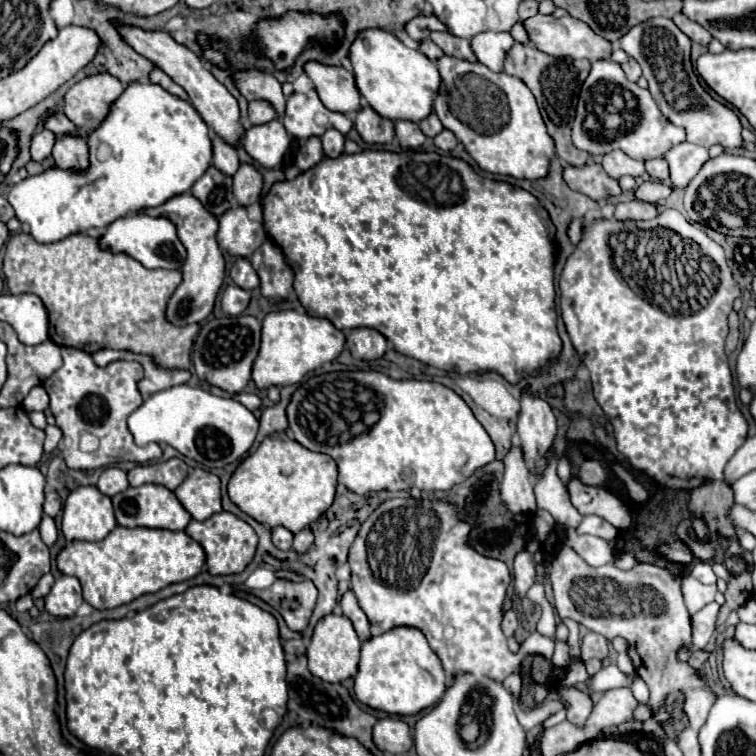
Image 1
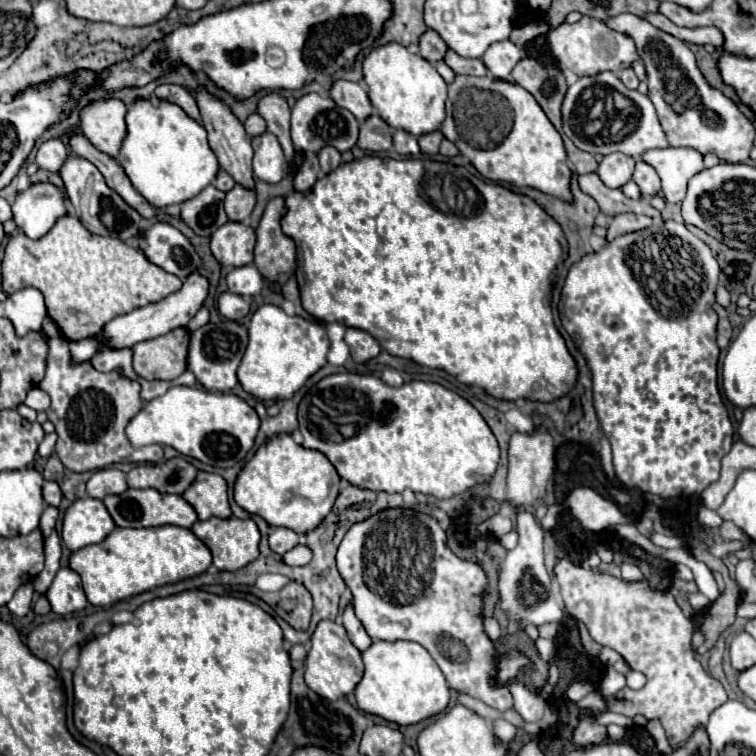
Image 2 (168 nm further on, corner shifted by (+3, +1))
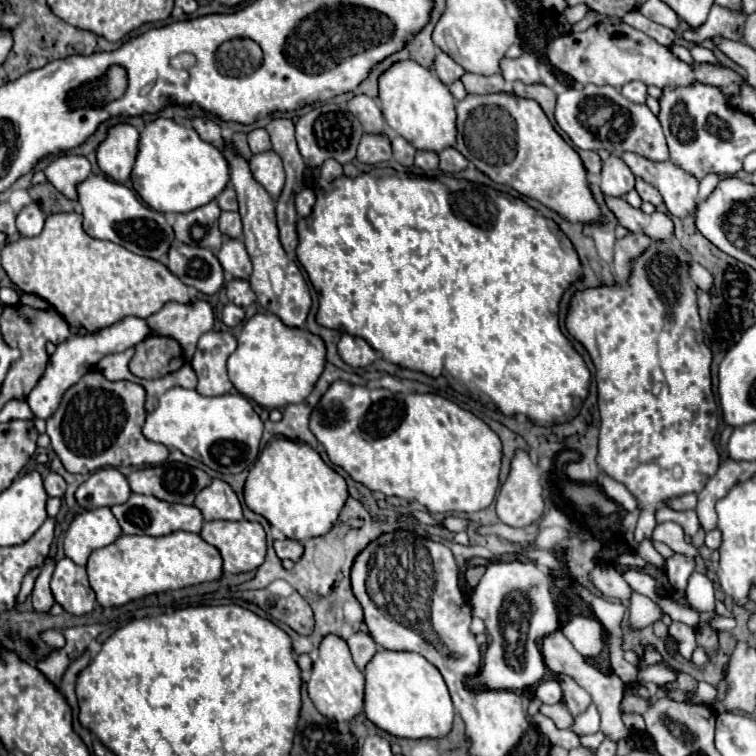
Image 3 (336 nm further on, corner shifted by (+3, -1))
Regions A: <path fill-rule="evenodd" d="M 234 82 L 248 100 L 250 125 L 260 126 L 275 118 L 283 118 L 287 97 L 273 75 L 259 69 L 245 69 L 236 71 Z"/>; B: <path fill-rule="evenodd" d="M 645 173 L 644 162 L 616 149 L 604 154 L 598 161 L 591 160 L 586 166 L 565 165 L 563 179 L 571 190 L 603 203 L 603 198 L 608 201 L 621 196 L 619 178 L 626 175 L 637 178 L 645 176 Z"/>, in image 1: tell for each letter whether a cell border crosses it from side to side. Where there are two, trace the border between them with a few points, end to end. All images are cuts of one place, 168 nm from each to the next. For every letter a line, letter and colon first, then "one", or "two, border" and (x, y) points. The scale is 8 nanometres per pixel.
A: two, border (248, 102), (254, 99), (264, 99), (278, 117)
B: two, border (598, 161), (603, 170), (617, 180)

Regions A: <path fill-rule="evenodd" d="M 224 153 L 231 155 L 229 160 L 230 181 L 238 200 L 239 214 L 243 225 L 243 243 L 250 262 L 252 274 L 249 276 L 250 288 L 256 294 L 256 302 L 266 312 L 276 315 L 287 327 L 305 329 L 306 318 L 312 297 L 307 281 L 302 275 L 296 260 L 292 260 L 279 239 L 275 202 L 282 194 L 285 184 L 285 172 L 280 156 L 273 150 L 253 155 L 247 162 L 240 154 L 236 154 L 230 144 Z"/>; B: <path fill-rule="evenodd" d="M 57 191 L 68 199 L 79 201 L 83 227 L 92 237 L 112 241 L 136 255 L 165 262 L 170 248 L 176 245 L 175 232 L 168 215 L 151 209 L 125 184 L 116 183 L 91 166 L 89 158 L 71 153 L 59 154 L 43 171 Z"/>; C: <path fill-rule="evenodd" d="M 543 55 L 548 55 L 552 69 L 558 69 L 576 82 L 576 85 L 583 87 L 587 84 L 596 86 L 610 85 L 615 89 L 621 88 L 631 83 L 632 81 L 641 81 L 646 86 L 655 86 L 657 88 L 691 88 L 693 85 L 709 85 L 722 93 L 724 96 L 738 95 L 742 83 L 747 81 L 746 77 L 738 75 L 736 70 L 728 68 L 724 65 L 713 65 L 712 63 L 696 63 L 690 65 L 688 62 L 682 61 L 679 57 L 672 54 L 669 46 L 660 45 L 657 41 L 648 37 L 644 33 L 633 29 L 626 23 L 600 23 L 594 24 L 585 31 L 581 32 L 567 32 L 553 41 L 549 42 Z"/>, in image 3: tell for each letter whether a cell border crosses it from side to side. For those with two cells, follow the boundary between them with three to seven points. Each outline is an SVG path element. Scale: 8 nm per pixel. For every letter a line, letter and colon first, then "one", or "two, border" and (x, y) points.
A: two, border (249, 162), (248, 167), (251, 176), (275, 201)
B: two, border (94, 172), (76, 188), (79, 200)
C: one

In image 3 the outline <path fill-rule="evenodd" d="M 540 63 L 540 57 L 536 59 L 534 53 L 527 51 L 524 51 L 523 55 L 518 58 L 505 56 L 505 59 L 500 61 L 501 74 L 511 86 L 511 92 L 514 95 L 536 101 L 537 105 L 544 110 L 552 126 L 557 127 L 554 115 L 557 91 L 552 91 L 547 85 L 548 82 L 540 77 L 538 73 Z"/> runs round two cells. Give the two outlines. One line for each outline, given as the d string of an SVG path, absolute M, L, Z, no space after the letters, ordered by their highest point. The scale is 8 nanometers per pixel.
M527 51L518 58L505 56L505 59L500 61L501 74L509 86L512 86L515 81L520 81L525 85L543 84L545 79L542 79L538 73L540 63L540 57L536 59L534 53Z
M515 81L511 86L511 92L517 97L523 97L524 99L532 99L536 101L537 105L544 110L544 114L552 123L552 126L557 127L555 120L555 105L557 91L552 91L547 85L548 82L543 84L525 85L521 84L520 81Z

